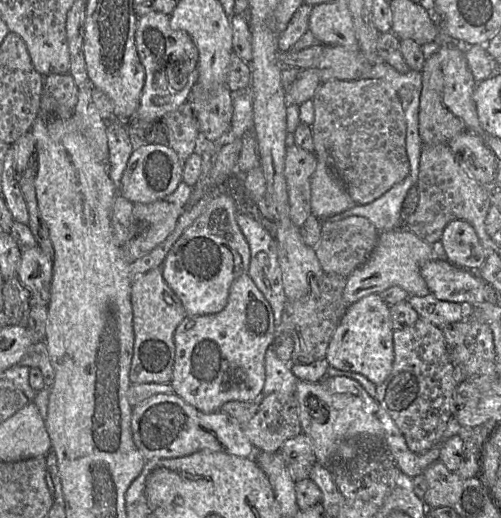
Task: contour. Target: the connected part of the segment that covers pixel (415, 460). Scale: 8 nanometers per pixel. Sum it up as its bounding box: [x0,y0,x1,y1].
[376,407,440,478]

